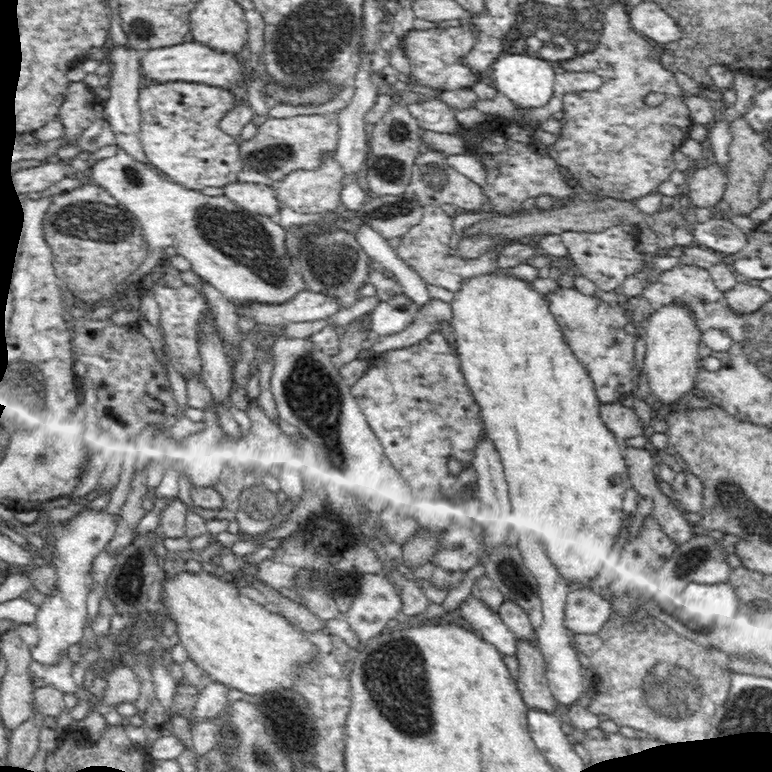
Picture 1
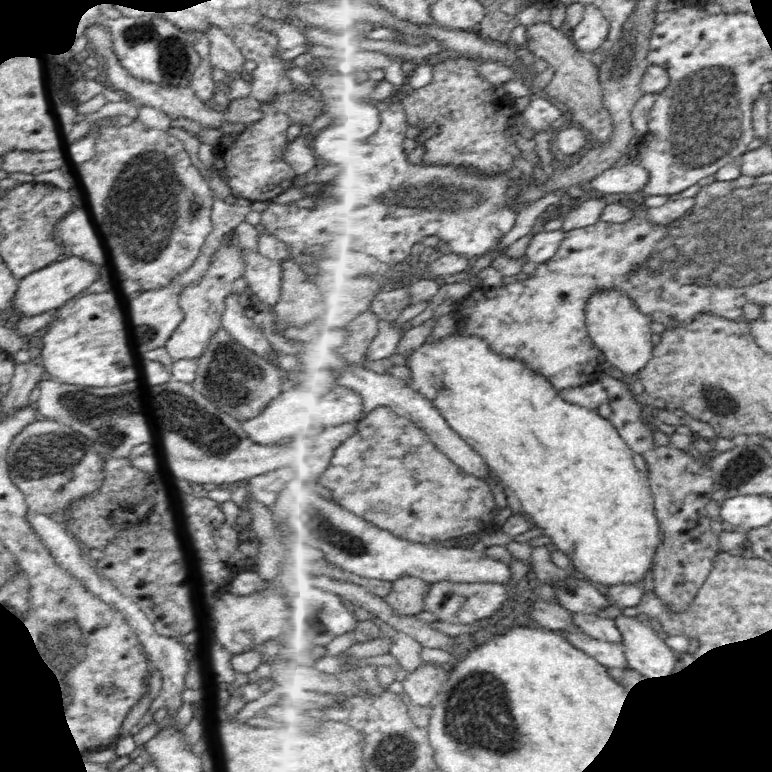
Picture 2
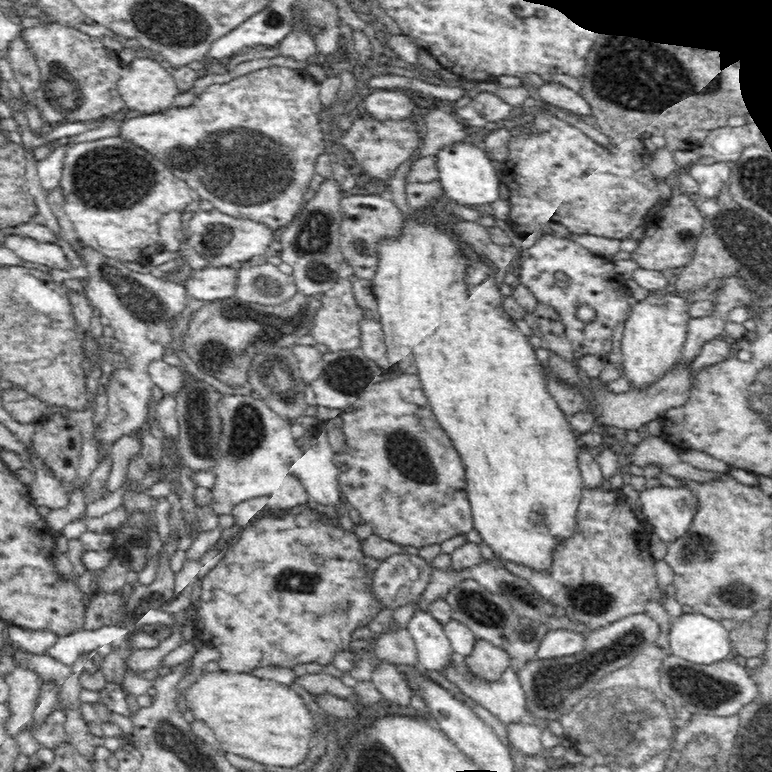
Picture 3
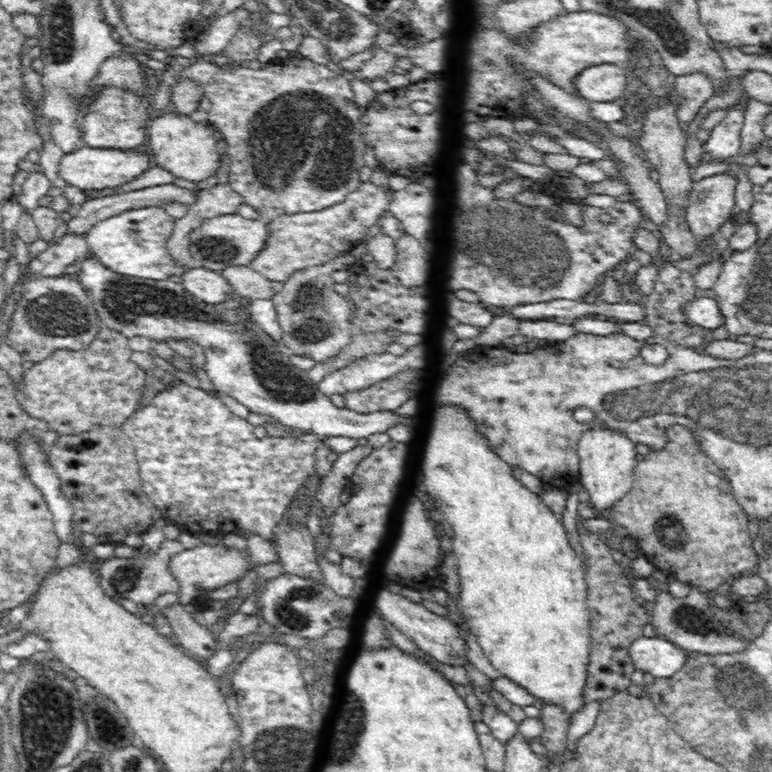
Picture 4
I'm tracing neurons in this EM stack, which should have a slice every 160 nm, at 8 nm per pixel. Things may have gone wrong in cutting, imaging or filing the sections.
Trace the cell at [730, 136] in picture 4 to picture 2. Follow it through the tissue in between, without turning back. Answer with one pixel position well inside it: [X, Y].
[591, 33]

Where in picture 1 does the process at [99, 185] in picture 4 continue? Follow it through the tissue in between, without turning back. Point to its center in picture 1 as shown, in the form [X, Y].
[190, 62]

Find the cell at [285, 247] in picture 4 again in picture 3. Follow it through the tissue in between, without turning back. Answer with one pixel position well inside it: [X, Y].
[265, 284]

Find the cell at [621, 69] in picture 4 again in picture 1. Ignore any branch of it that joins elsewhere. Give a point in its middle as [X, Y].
[649, 18]

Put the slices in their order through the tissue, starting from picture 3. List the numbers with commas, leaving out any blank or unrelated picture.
3, 1, 2, 4

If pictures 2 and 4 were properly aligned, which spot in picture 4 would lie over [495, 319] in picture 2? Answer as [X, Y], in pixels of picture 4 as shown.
[500, 380]

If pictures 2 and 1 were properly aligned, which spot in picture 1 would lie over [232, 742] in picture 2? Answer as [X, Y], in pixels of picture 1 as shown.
[182, 572]

